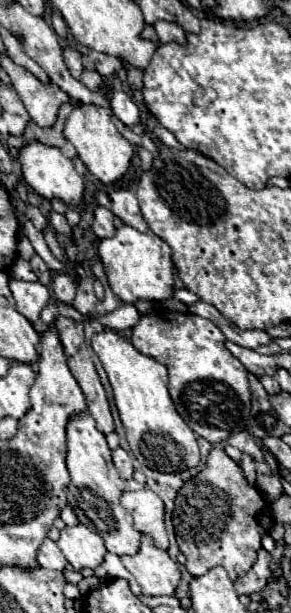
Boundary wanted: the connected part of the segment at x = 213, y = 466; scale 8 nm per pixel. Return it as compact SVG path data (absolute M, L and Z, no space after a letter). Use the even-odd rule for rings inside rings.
M211 449L207 457L207 467L197 477L187 481L179 491L175 499L173 525L175 525L179 549L187 557L185 567L193 577L205 575L209 569L221 565L227 569L231 581L235 581L237 577L247 573L257 561L257 551L261 549L261 537L271 529L273 517L271 517L269 503L263 499L257 487L247 483L241 467L235 461L231 461L223 449Z

